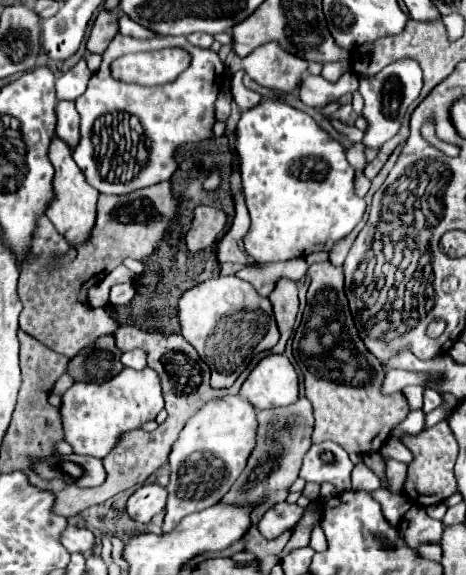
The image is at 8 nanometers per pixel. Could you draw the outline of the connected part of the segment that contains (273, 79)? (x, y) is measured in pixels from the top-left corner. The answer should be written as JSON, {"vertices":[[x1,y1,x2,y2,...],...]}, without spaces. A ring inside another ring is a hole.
{"vertices":[[274,42,258,46,246,58,240,58,231,51,226,58,226,68,230,73,243,70,260,86,280,92,294,92,308,70,308,62,284,52]]}

